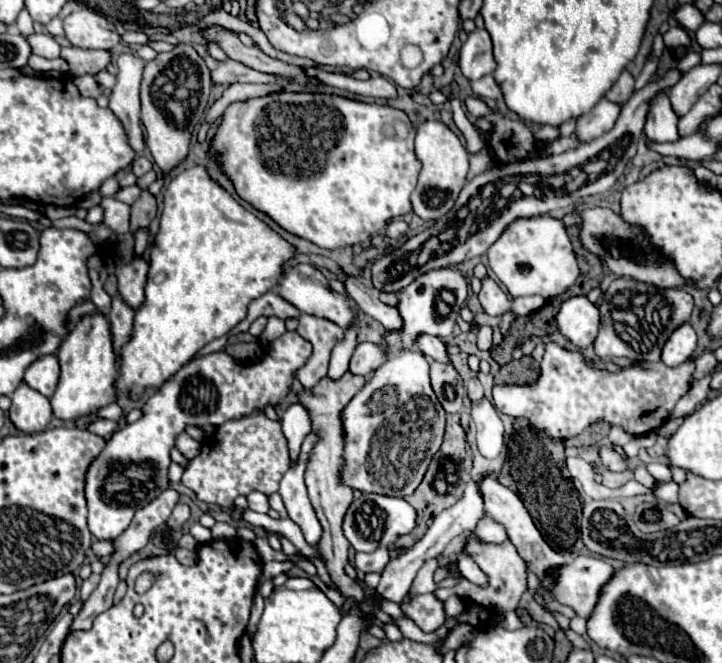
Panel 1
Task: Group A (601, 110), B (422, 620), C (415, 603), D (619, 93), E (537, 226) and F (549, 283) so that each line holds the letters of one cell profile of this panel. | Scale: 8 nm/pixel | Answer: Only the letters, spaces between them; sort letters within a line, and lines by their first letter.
A
B C
D
E F

